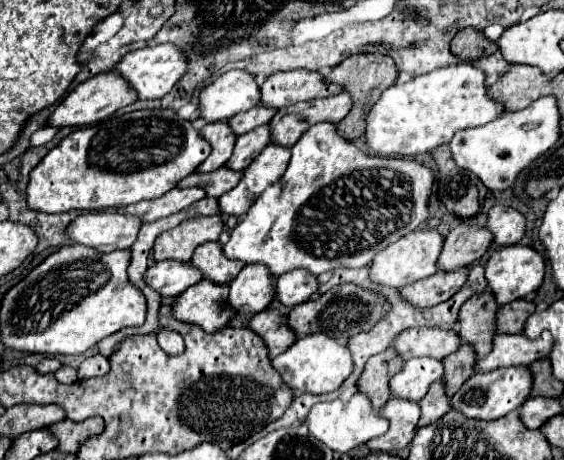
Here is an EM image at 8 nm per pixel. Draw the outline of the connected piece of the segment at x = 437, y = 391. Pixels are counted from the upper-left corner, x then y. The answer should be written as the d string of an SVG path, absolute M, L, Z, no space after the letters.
M437 381L431 385L429 393L419 401L421 405L421 419L419 427L435 423L439 417L443 417L447 411L451 411L449 397L445 395L445 381Z

